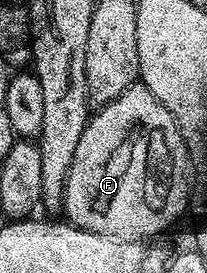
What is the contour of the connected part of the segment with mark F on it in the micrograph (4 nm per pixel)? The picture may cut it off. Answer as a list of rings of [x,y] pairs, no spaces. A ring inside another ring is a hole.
[[[142,82],[133,83],[117,99],[106,104],[104,108],[98,109],[88,119],[85,130],[81,134],[81,142],[77,142],[77,151],[73,153],[73,166],[69,166],[69,174],[63,191],[62,211],[64,213],[67,212],[66,219],[74,224],[75,227],[84,228],[93,234],[109,234],[113,238],[121,238],[122,240],[147,242],[150,236],[155,236],[158,232],[165,231],[182,214],[183,207],[186,204],[188,207],[189,157],[187,145],[184,144],[183,136],[179,133],[179,127],[176,126],[175,120],[169,114],[169,110],[165,110],[165,106],[161,106],[161,102],[157,102],[157,98],[153,98],[151,91]]]

